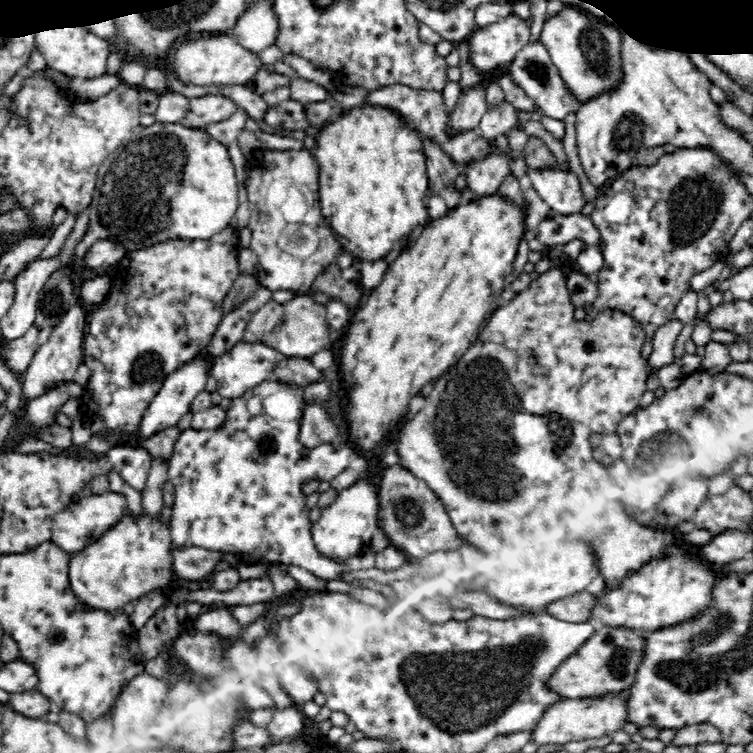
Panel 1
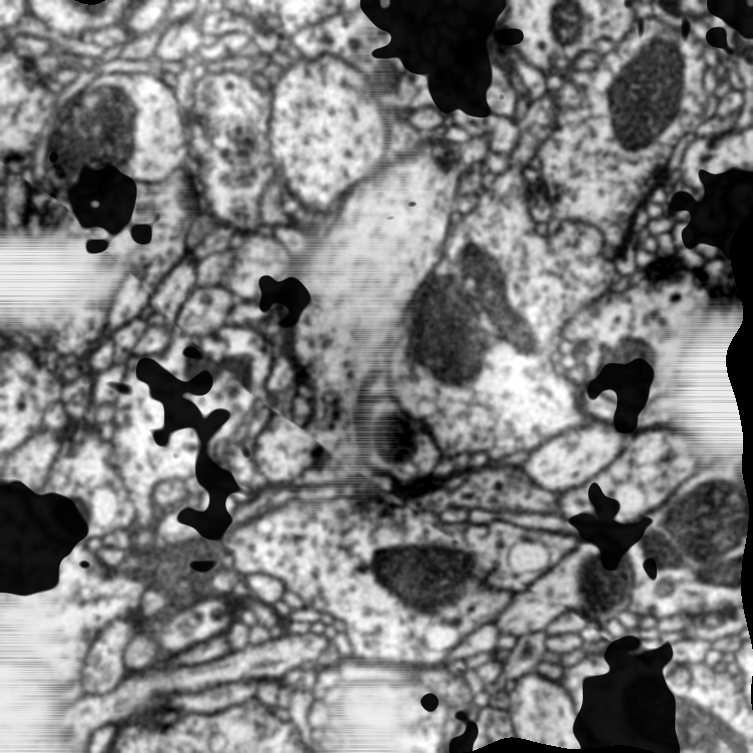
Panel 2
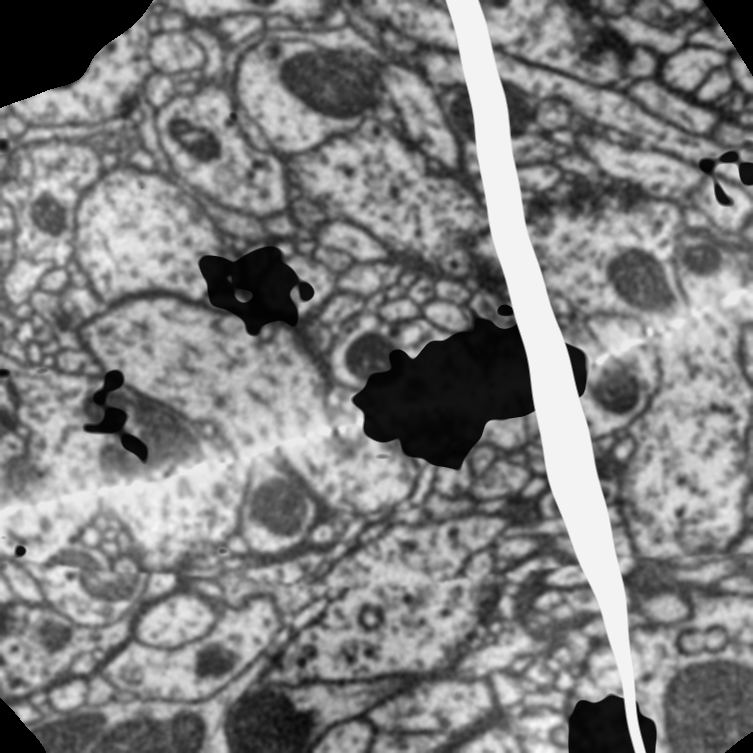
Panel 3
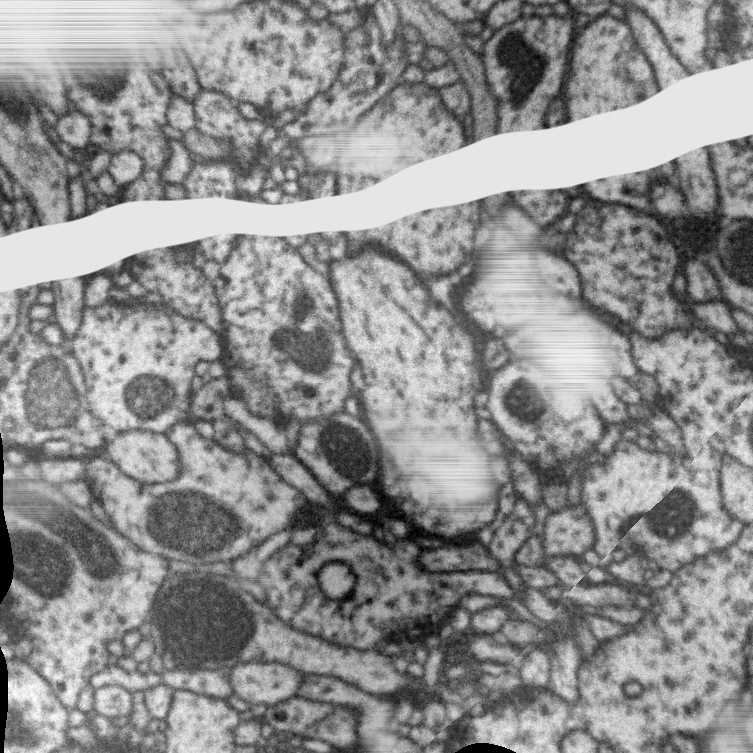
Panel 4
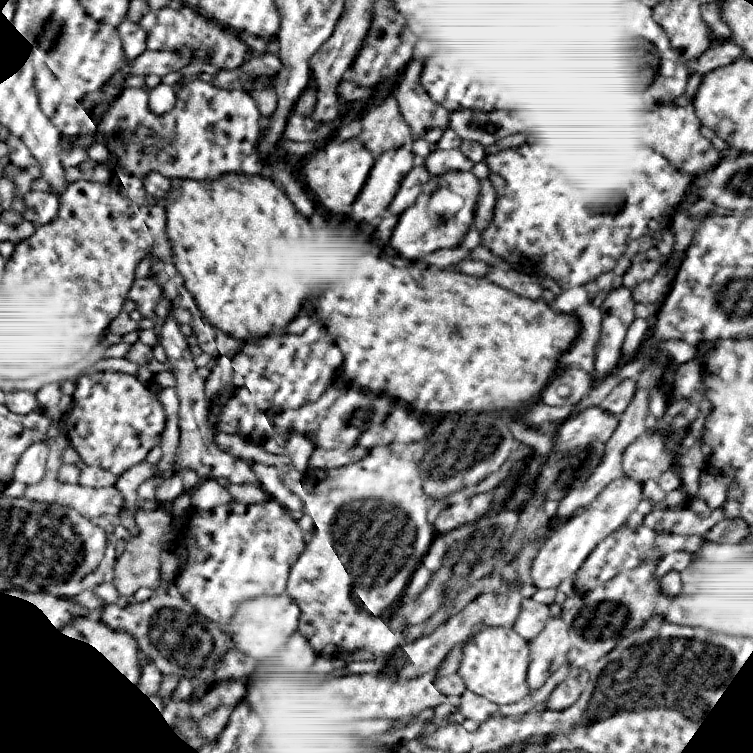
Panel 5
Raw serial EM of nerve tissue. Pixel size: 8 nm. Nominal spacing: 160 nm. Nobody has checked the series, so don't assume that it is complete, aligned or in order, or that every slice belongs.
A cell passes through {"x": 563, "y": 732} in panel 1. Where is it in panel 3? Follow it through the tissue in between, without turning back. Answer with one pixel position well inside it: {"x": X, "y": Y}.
{"x": 345, "y": 743}

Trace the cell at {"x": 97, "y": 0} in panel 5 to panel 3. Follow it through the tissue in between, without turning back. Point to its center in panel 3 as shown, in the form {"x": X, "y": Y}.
{"x": 170, "y": 52}

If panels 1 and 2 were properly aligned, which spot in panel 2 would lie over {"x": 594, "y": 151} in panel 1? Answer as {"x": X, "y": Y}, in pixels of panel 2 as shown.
{"x": 536, "y": 62}

